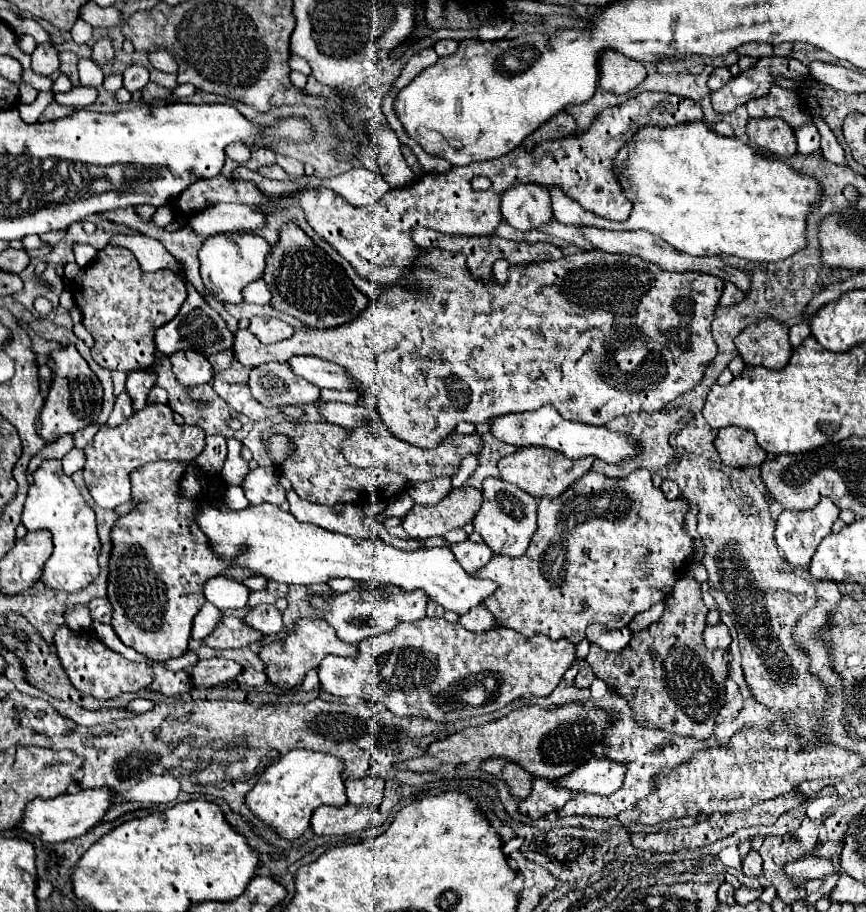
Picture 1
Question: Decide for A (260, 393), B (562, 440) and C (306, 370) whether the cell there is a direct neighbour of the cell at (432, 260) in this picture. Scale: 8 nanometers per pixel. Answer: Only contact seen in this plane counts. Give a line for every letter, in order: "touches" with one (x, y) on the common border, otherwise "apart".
A: touches (270, 361)
B: touches (556, 410)
C: touches (330, 362)

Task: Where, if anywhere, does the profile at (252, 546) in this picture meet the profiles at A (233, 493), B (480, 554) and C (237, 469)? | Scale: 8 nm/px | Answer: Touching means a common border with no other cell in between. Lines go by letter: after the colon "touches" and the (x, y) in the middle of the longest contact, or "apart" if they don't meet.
A: touches (231, 507)
B: touches (458, 561)
C: apart

